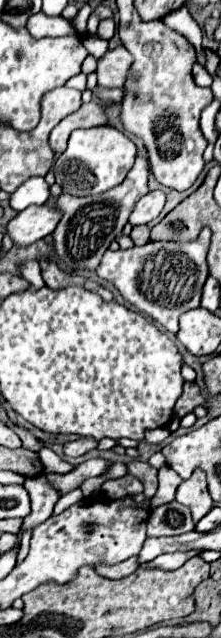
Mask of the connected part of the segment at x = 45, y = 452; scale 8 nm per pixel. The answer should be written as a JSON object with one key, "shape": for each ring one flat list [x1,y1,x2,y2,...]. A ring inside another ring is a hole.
{"shape":[[43,444,39,451,39,457,44,466,44,473,68,473,73,469,73,465,56,456,51,449]]}

